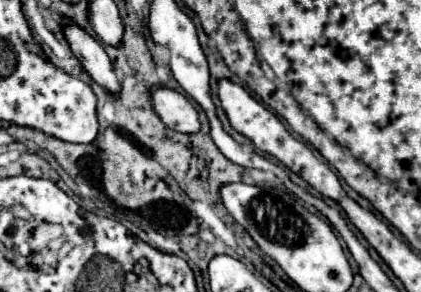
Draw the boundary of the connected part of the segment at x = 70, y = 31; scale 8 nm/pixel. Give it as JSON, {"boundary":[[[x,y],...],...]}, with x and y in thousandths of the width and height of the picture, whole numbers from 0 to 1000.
{"boundary":[[[152,65],[152,120],[157,120],[176,188],[185,195],[185,209],[214,250],[214,264],[238,298],[261,312],[266,325],[280,325],[285,318],[285,277],[276,271],[271,223],[266,223],[261,195],[252,188],[247,161],[228,134],[219,134],[200,99],[176,86],[166,65]]]}

